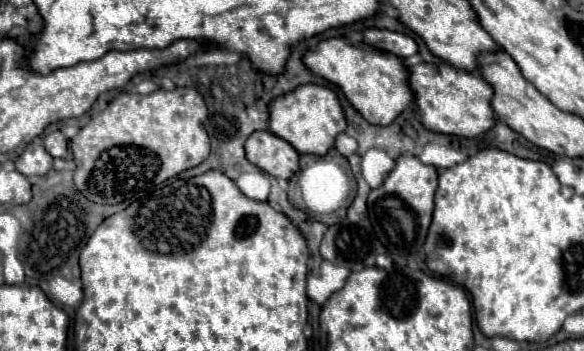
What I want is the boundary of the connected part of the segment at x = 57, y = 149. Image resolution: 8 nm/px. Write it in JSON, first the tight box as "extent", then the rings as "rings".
{"extent":[43,130,69,158],"rings":[[[55,130],[55,132],[47,134],[43,142],[45,142],[45,150],[47,150],[53,158],[65,158],[67,152],[69,152],[69,142],[67,142],[67,138],[63,136],[61,130]]]}

